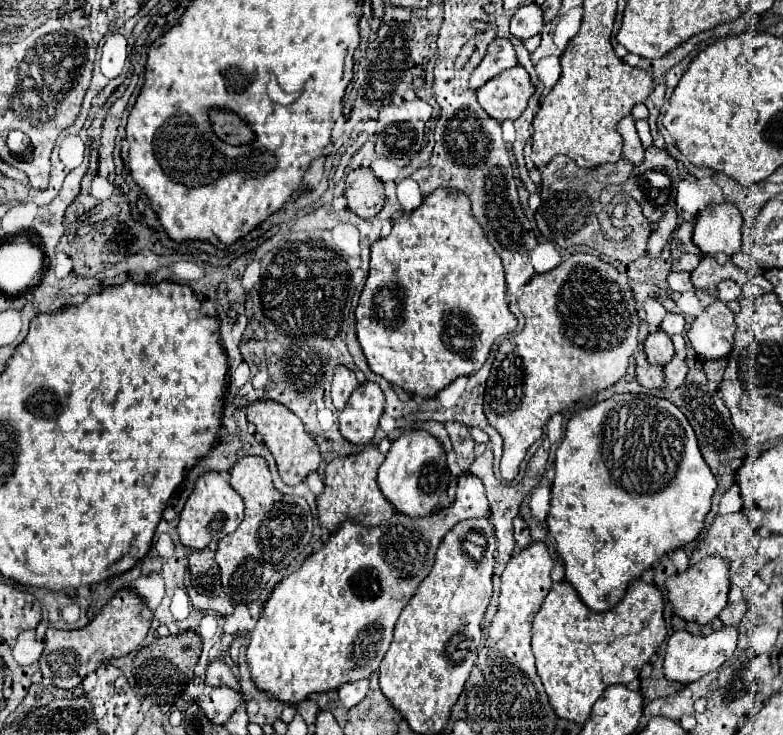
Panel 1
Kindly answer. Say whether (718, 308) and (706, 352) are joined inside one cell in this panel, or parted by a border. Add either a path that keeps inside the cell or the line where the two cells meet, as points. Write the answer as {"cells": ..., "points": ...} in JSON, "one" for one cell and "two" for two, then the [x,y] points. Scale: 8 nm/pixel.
{"cells":"one","points":[[707,321]]}

